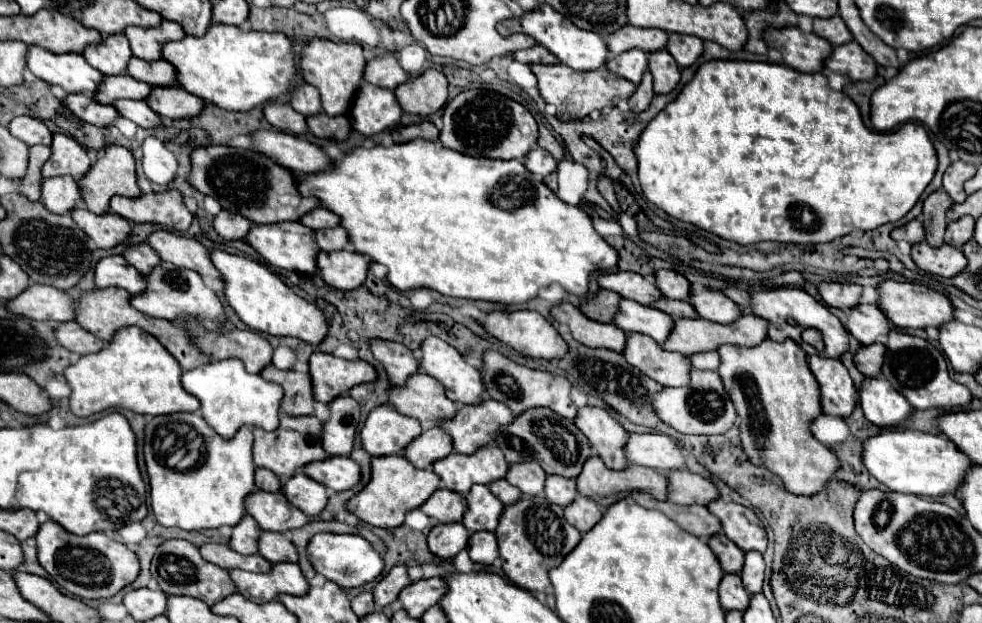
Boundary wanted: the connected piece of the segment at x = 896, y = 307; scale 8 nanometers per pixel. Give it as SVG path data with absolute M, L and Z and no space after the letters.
M883 281L877 287L879 301L877 307L885 313L885 317L901 329L925 329L925 327L939 327L953 319L953 305L949 299L925 285L917 283L899 283L899 281Z

